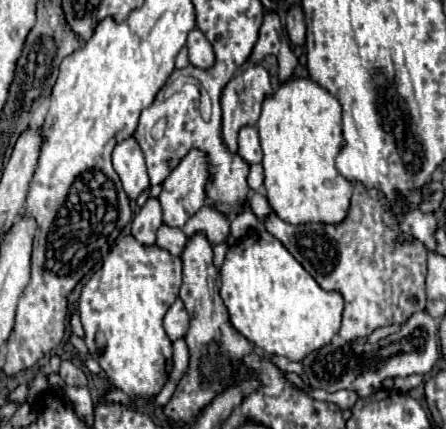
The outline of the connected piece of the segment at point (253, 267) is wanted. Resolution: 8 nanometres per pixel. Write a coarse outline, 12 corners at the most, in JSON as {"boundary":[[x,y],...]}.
{"boundary":[[268,230],[230,246],[234,330],[296,362],[334,338],[342,296]]}

